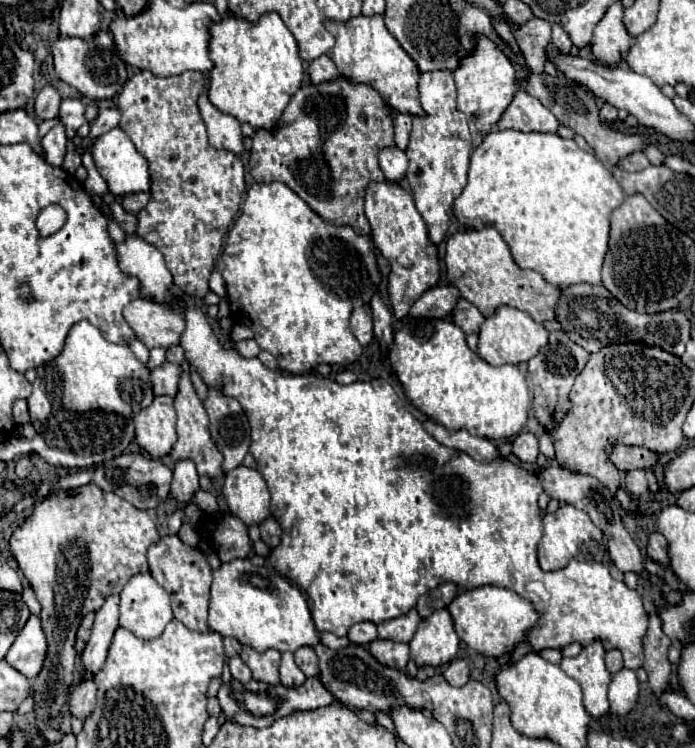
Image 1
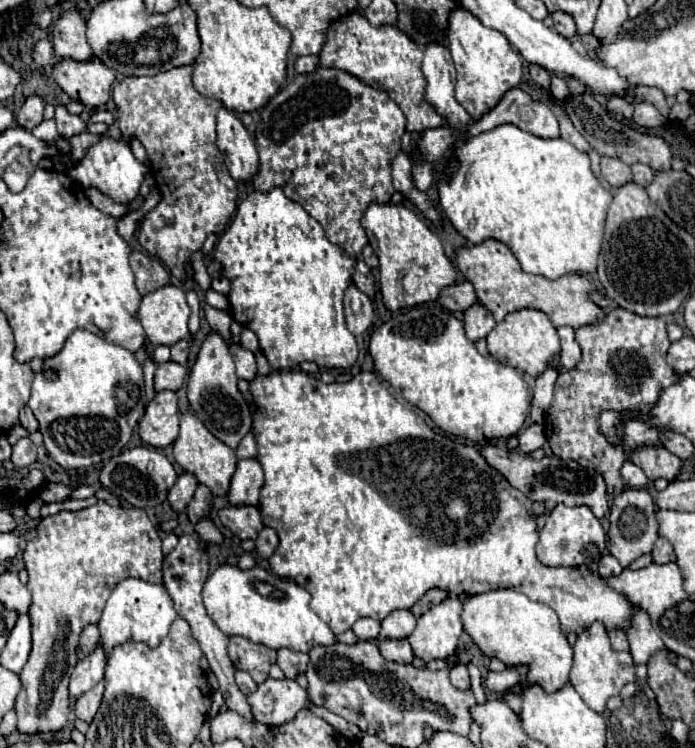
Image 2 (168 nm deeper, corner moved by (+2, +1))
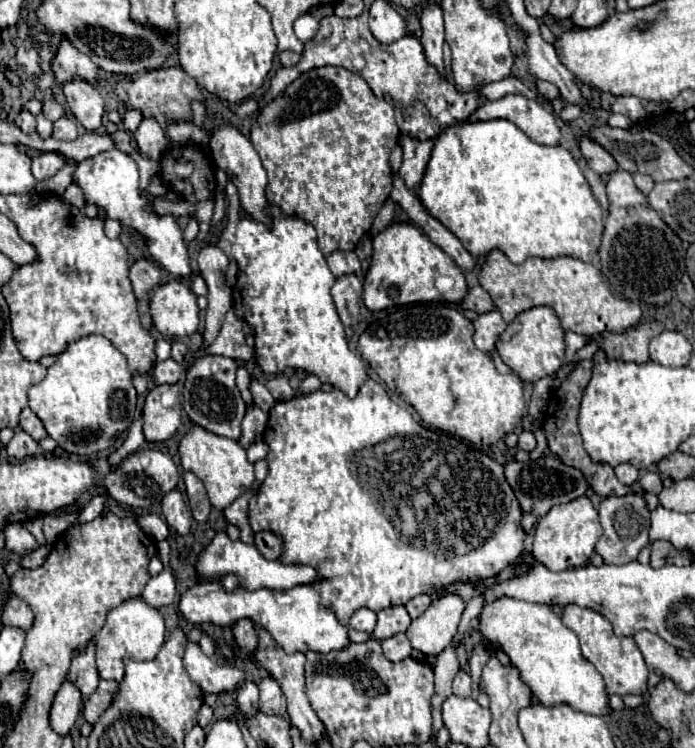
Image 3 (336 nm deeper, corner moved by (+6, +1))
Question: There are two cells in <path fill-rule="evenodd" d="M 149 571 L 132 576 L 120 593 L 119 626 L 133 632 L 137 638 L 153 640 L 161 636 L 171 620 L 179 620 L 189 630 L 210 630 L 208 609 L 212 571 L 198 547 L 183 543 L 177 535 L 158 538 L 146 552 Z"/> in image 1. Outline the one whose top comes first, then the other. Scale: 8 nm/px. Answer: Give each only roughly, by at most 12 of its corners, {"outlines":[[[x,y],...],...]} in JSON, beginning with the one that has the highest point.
{"outlines":[[[177,535],[146,552],[149,573],[170,596],[174,619],[210,630],[212,571]],[[149,571],[120,593],[119,626],[153,640],[174,620]]]}

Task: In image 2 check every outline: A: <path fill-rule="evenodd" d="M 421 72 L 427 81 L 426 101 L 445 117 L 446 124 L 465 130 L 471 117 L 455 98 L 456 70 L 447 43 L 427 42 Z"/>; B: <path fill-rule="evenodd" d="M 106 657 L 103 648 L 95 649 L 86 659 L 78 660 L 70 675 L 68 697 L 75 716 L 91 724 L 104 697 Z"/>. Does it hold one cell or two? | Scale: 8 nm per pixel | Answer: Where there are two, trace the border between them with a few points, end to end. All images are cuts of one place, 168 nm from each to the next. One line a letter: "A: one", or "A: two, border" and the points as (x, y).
A: one
B: two, border (103, 680), (89, 688), (71, 705)

